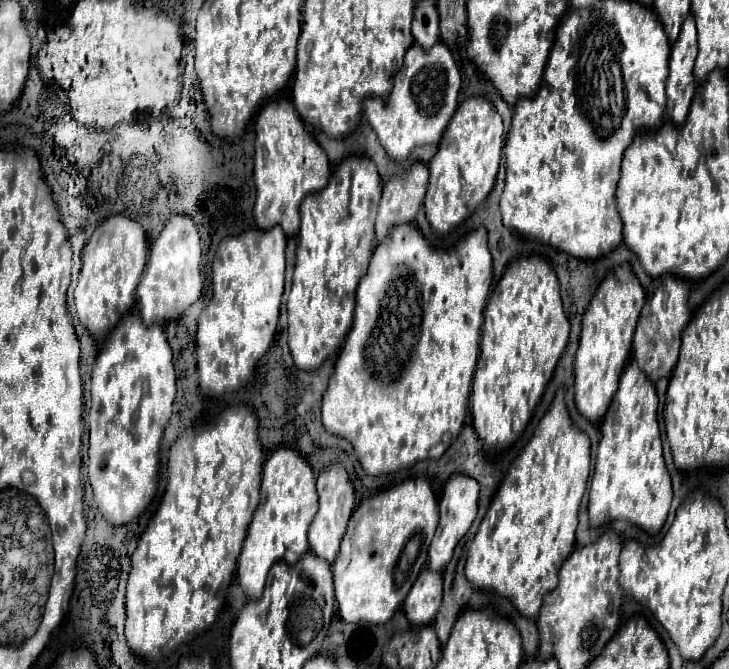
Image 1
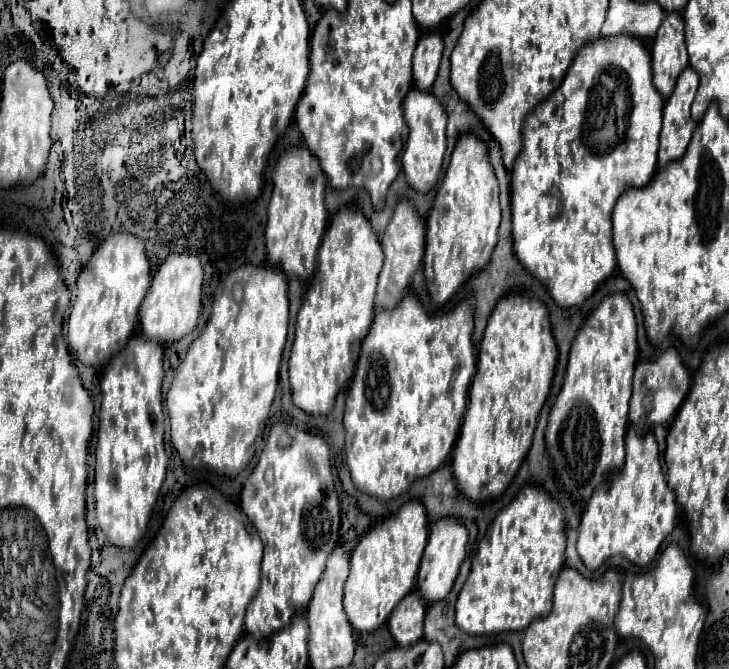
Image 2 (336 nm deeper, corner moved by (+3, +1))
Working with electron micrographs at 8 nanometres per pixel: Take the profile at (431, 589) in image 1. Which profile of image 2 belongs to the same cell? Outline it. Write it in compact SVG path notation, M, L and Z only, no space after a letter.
M411 591L389 617L389 631L401 647L409 647L423 637L423 619L427 603L417 593Z

